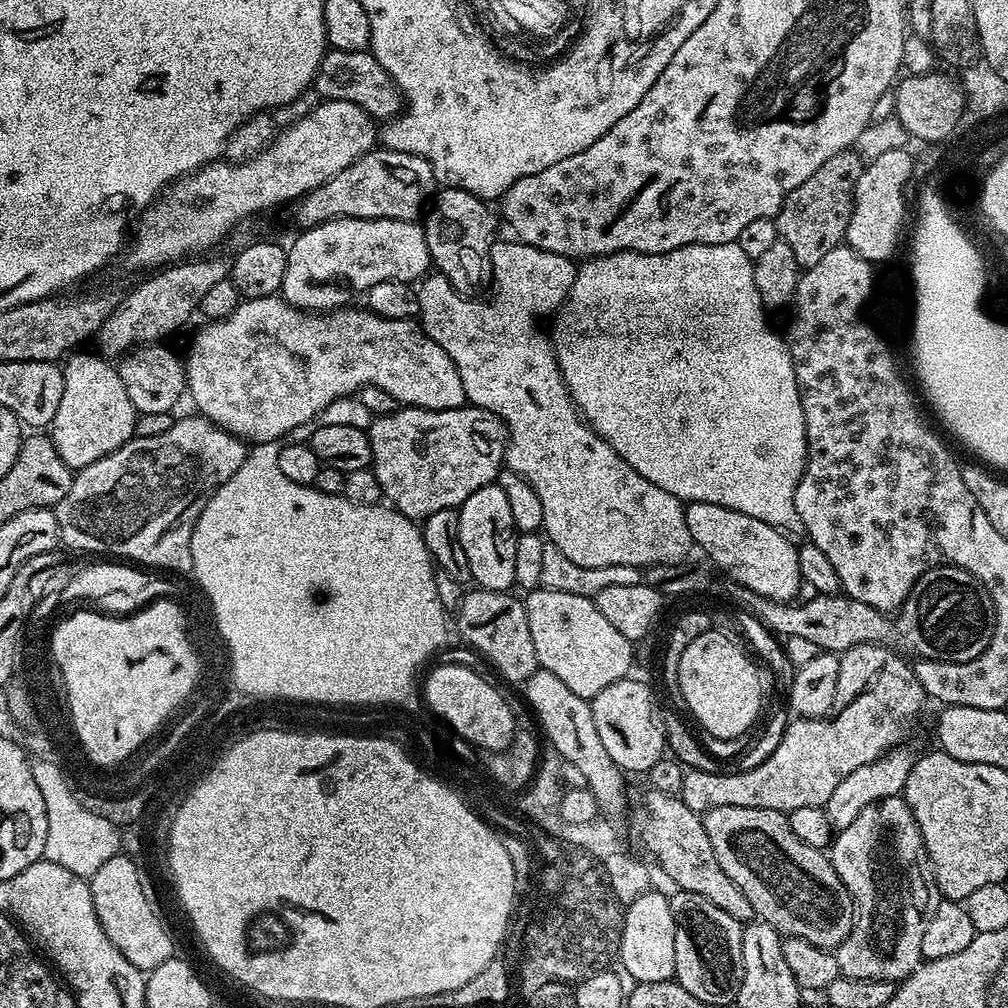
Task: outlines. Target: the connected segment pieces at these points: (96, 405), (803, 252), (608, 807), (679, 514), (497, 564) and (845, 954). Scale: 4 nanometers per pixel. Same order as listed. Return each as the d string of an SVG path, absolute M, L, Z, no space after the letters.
M84 351L69 355L63 365L62 402L58 402L58 414L54 414L50 425L50 435L62 462L73 470L90 466L90 462L98 462L98 458L106 458L106 454L133 439L138 415L126 394L126 386L122 386L119 367L95 351Z
M854 150L834 154L834 157L824 162L806 182L802 182L791 193L788 203L780 208L779 214L774 218L777 235L790 246L795 261L802 270L813 268L830 250L843 243L846 226L853 213L853 195L863 165L859 153Z
M537 670L523 685L522 691L528 695L536 716L540 719L539 731L548 735L548 744L558 750L560 759L566 764L577 767L585 776L588 788L606 813L620 812L624 808L625 773L606 754L606 746L602 746L602 738L598 738L598 730L594 726L592 705L584 700L562 678L554 678L554 674Z
M504 238L497 239L490 250L490 258L492 259L492 280L494 283L491 285L491 288L493 287L492 297L489 300L472 300L476 298L460 292L445 276L439 274L425 275L416 288L418 310L420 311L418 324L419 327L424 329L427 336L434 338L434 342L438 342L438 346L442 346L442 350L446 350L446 354L450 354L454 366L458 370L458 378L462 378L465 401L473 408L490 410L503 420L504 426L508 430L508 445L504 453L504 464L511 471L516 472L522 478L526 478L534 486L534 490L538 494L538 502L542 502L542 518L544 519L542 532L547 543L558 546L558 550L562 550L562 554L566 554L566 558L570 558L570 562L575 562L577 566L634 566L645 570L654 567L655 564L681 565L685 563L689 559L688 551L694 548L690 526L686 526L685 505L674 494L666 494L666 490L662 490L662 486L654 486L654 482L646 482L646 478L642 478L642 474L638 474L638 470L631 468L588 425L587 420L581 416L580 409L572 401L572 395L568 392L564 375L560 373L560 363L556 360L556 349L553 341L550 339L549 333L547 336L540 329L540 320L546 319L548 315L551 317L559 309L560 305L568 299L574 286L577 265L569 257L547 252L538 246L524 244L515 238L509 238L509 240L504 240Z
M496 482L482 486L482 490L474 490L474 494L470 494L470 498L466 498L466 502L460 505L458 511L460 514L458 538L462 538L462 550L466 554L466 562L470 562L472 580L486 590L509 591L516 583L514 578L514 550L516 549L518 533L514 514L510 514L510 502L506 502L506 490L502 490L499 483Z
M903 795L882 798L878 802L870 802L870 806L866 806L866 810L862 810L862 814L858 814L858 818L854 818L854 822L850 822L850 826L839 829L830 845L830 859L834 870L838 870L838 878L842 878L846 890L852 895L852 905L856 907L856 921L852 923L850 934L846 934L846 938L834 949L840 975L855 980L891 980L893 982L904 980L922 963L922 933L926 931L926 922L929 916L932 915L934 907L934 899L932 900L934 884L930 879L929 865L926 863L928 855L924 849L920 827L917 826L914 814L904 800Z

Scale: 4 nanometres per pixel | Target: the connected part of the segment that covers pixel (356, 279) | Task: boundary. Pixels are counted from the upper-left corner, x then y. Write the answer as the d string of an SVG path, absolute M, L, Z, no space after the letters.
M334 219L328 220L326 223L320 223L316 227L303 229L299 234L300 236L288 248L286 274L283 275L283 286L280 294L288 304L292 304L296 308L301 308L307 312L335 311L339 307L345 307L353 301L351 299L356 294L363 295L374 287L374 285L384 281L398 281L409 284L419 281L429 271L432 264L429 258L429 248L426 246L424 229L415 221L394 219Z

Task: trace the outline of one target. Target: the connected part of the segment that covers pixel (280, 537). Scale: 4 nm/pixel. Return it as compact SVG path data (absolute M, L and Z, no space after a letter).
M276 442L257 444L248 448L248 456L242 462L242 466L238 466L238 470L234 470L234 474L230 474L230 478L225 484L218 485L216 491L206 502L202 514L198 517L200 525L193 540L192 549L195 553L198 577L204 580L202 586L212 593L216 612L220 612L220 624L223 627L223 632L227 635L228 640L231 641L231 646L235 651L236 672L240 672L240 680L244 682L244 688L248 688L250 692L280 692L281 696L316 696L316 700L392 700L392 696L400 696L400 692L404 692L404 687L408 684L408 676L421 671L422 666L420 666L420 663L431 652L438 651L444 644L444 617L446 617L446 611L438 598L438 591L435 586L437 569L432 563L432 555L426 550L426 542L424 541L421 525L417 521L410 519L409 516L404 516L396 511L395 508L385 506L380 502L372 505L360 505L358 502L348 500L343 494L339 496L322 494L322 490L318 490L311 484L290 482L290 478L286 478L286 474L282 474L282 469L278 466L279 453L280 444Z

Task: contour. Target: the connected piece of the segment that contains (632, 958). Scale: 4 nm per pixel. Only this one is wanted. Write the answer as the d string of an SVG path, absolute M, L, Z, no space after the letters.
M649 890L642 893L633 904L624 908L624 929L622 930L622 942L620 943L619 963L624 963L624 968L633 976L636 984L646 982L666 982L676 975L674 966L674 914L672 902L667 895Z

